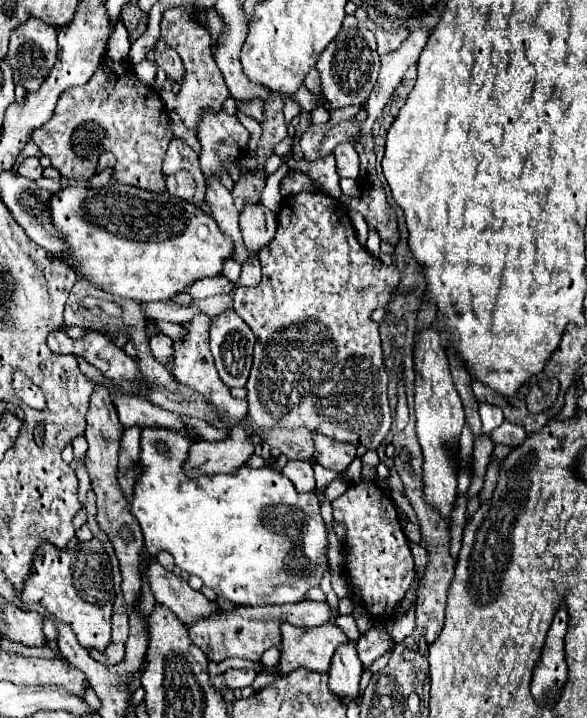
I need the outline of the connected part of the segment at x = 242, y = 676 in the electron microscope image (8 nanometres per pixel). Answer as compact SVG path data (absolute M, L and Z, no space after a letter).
M228 669L228 671L222 673L222 677L224 677L224 681L230 689L248 687L248 685L252 685L256 671L254 669Z

